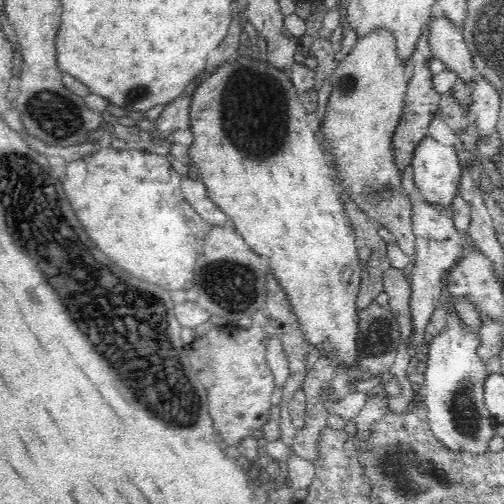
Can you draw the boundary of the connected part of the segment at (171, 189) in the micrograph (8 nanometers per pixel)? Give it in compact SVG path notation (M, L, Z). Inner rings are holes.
M109 146L71 161L67 166L66 176L62 180L64 190L94 244L136 278L158 284L171 292L187 289L190 286L188 282L194 281L197 258L203 252L204 237L212 226L204 223L186 201L181 189L183 179L172 168L168 158L141 149L120 150Z

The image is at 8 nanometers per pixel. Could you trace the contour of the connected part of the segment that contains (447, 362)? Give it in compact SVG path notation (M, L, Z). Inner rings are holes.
M452 312L446 322L446 330L436 337L429 337L428 364L424 372L426 382L422 387L427 419L436 439L452 451L486 452L489 451L489 442L498 435L500 425L485 406L485 384L492 376L486 368L490 360L483 360L478 354L478 330L470 330L462 324L456 312Z

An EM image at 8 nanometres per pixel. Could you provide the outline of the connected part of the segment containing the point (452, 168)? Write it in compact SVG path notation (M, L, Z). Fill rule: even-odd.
M426 135L416 147L411 165L415 176L414 183L419 190L419 198L428 201L434 205L434 208L444 209L452 215L453 200L458 196L457 192L462 182L462 167L452 144L442 145Z

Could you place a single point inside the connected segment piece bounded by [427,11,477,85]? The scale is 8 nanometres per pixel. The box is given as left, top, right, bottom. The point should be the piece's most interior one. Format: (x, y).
(446, 41)

